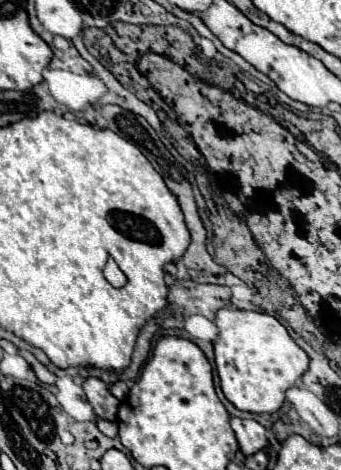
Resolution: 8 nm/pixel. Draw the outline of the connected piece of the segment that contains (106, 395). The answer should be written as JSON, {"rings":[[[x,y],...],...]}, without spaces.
{"rings":[[[88,377],[82,385],[84,393],[86,393],[86,399],[88,403],[92,405],[94,413],[100,417],[100,419],[106,419],[106,421],[116,421],[116,415],[118,415],[118,407],[120,407],[120,401],[110,393],[108,385],[96,377]]]}

